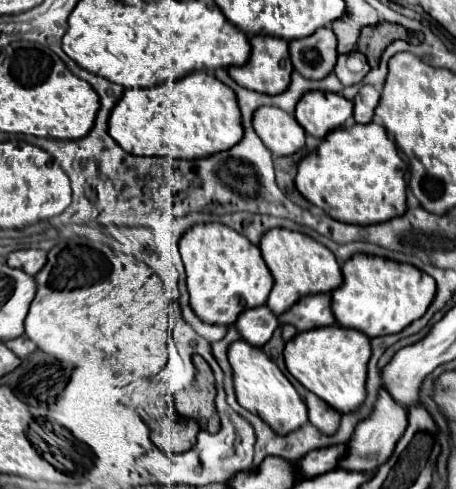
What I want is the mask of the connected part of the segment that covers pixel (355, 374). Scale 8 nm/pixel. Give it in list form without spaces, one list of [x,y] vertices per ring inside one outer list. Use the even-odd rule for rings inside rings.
[[[339,325],[297,333],[291,341],[287,341],[283,355],[289,373],[305,389],[325,399],[325,403],[329,403],[333,409],[341,413],[351,413],[359,409],[365,401],[367,363],[371,359],[371,339],[365,333]]]

